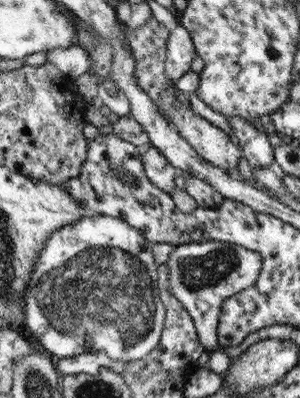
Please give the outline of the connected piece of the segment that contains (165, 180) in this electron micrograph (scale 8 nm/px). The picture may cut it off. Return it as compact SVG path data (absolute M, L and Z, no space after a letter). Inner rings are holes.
M154 146L149 147L142 157L145 174L158 187L171 195L174 190L174 178L179 173L177 168L167 161L167 158Z

